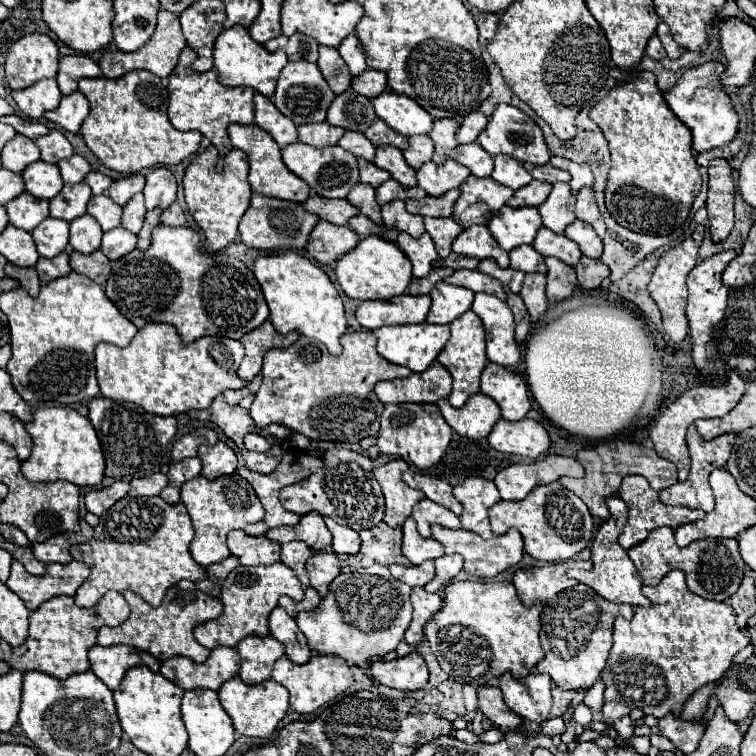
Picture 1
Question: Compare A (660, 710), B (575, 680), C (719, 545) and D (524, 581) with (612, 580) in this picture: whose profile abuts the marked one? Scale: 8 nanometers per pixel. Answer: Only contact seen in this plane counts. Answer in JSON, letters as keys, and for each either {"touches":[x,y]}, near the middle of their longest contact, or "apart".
{"A":{"touches":[647,597]},"B":{"touches":[604,597]},"C":{"touches":[635,567]},"D":{"touches":[573,578]}}

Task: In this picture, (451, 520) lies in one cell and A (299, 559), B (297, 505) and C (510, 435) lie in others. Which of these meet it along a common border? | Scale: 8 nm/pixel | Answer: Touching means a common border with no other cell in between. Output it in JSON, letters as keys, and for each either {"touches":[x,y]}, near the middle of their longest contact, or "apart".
{"A":"apart","B":"apart","C":"apart"}

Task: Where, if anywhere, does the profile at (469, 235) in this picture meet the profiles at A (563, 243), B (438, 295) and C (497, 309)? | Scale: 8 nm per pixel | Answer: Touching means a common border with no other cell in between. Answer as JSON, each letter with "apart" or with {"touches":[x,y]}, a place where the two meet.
{"A":"apart","B":"apart","C":"apart"}

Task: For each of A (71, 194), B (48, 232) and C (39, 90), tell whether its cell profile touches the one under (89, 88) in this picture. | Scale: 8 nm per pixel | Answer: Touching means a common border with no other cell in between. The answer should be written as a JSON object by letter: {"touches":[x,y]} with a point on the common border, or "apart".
{"A":"apart","B":"apart","C":"apart"}

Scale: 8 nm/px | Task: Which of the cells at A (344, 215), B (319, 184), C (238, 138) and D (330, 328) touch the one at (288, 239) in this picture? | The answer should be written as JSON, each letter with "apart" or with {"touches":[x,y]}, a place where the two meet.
{"A":{"touches":[310,212]},"B":"apart","C":{"touches":[277,197]},"D":{"touches":[281,250]}}

